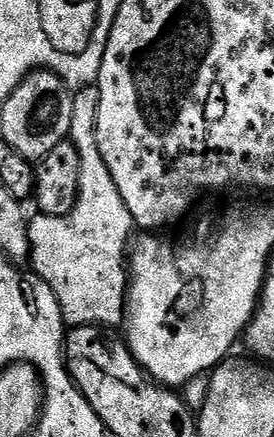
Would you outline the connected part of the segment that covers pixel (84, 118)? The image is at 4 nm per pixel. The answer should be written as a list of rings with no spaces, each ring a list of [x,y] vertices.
[[[96,84],[78,88],[73,94],[71,131],[68,140],[79,151],[79,189],[77,205],[66,217],[34,216],[29,222],[29,256],[40,280],[55,295],[66,326],[95,325],[113,327],[126,320],[129,274],[127,254],[129,236],[135,233],[133,216],[103,163],[97,138],[99,91]]]

